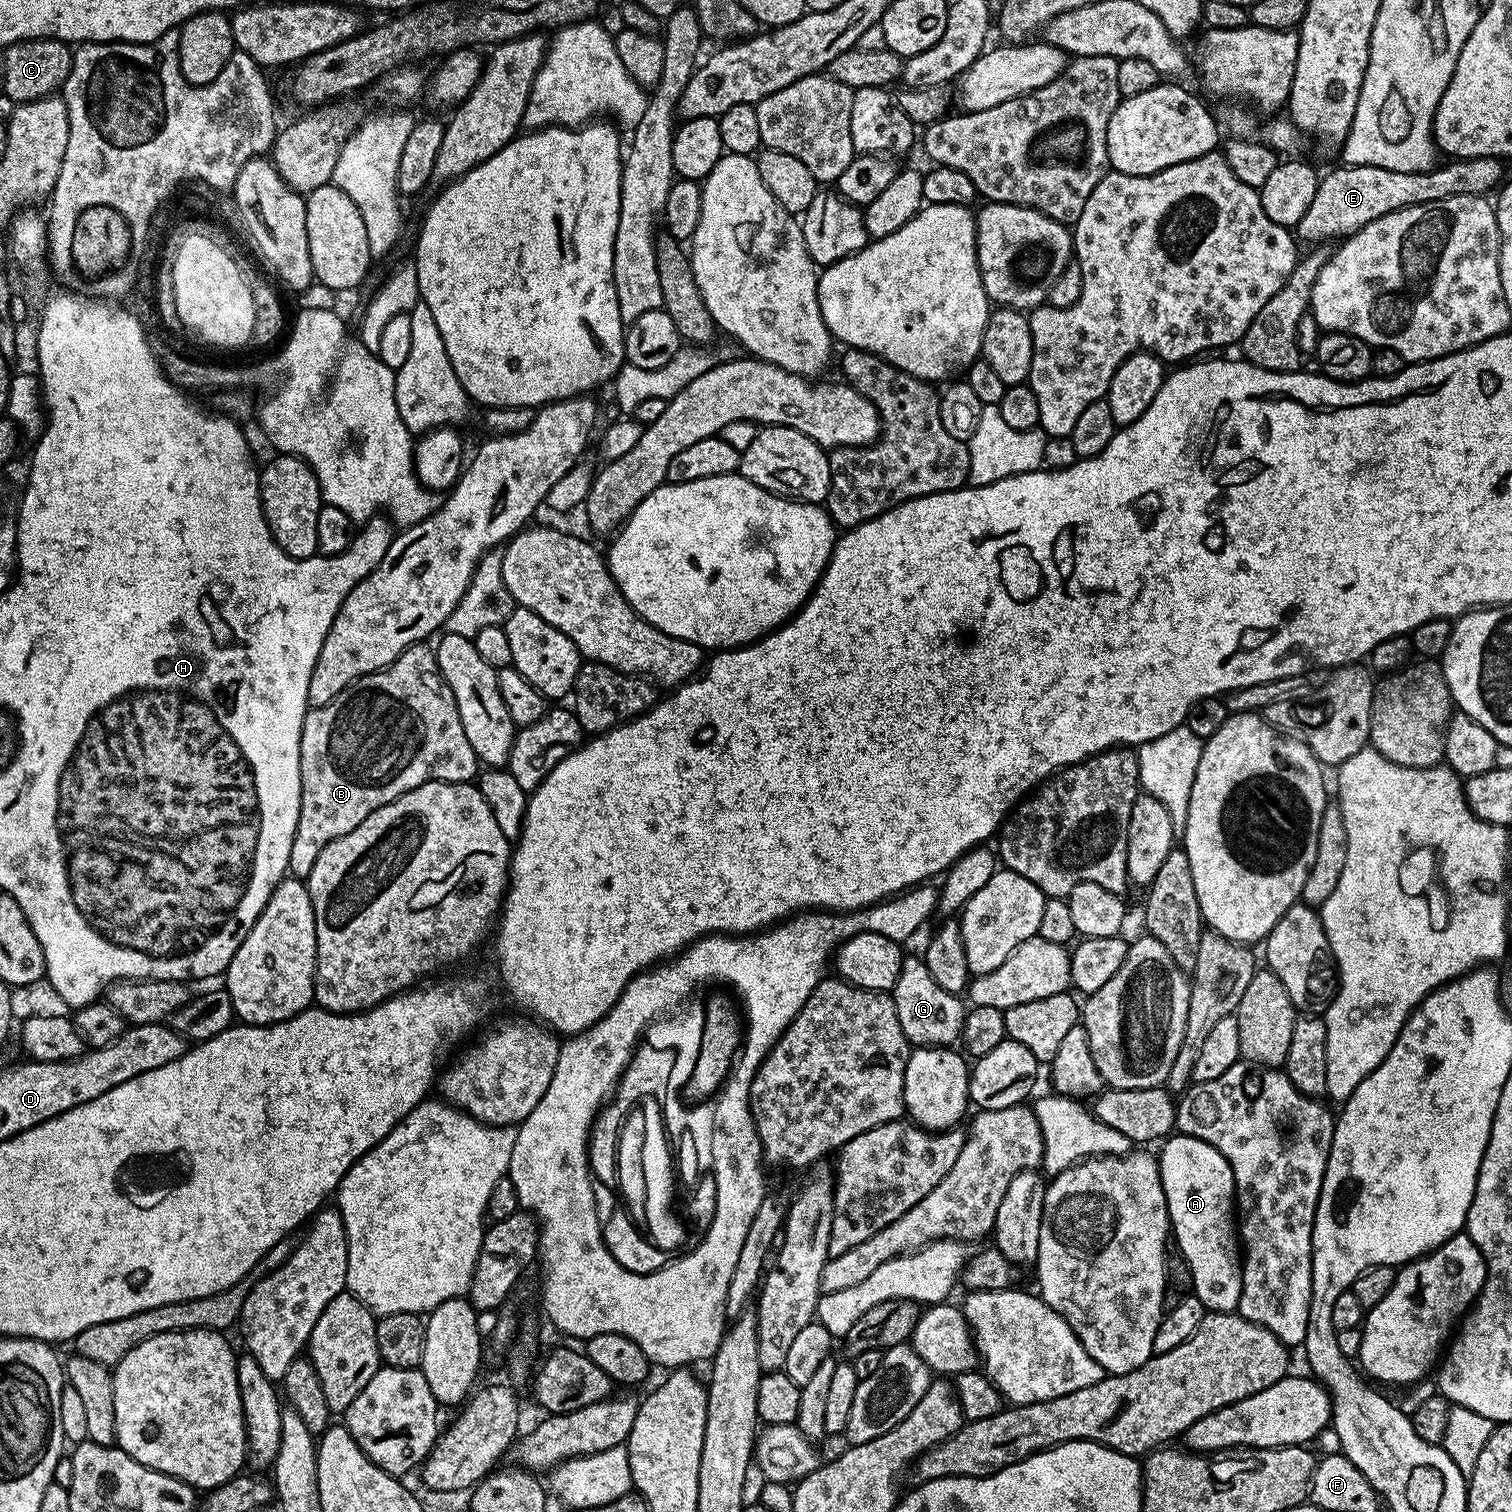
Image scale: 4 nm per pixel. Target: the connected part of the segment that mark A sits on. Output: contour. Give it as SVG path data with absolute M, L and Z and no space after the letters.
M1172 1134L1159 1145L1160 1182L1166 1196L1168 1223L1179 1255L1188 1263L1192 1275L1192 1292L1208 1312L1236 1312L1242 1298L1242 1245L1238 1239L1238 1224L1234 1219L1236 1183L1230 1162L1214 1146L1193 1136Z

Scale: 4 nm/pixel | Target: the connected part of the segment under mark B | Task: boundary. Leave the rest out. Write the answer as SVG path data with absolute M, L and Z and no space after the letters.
M428 642L411 644L387 668L354 681L327 706L309 708L304 715L300 735L300 809L294 842L290 842L288 872L297 880L307 881L320 851L334 838L350 834L358 822L366 822L374 810L431 780L466 784L477 772L474 746L470 746L466 730L462 730L454 694L440 677L433 645Z

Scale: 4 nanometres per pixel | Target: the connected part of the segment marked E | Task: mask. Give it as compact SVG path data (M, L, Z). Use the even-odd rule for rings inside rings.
M1479 156L1469 160L1452 158L1444 163L1425 172L1391 172L1377 164L1349 164L1323 173L1314 199L1310 201L1306 214L1302 214L1302 222L1296 224L1295 235L1301 241L1309 240L1312 246L1332 242L1328 240L1339 241L1362 230L1362 226L1403 208L1455 196L1487 197L1488 191L1491 188L1499 189L1505 179L1505 161L1494 156Z

